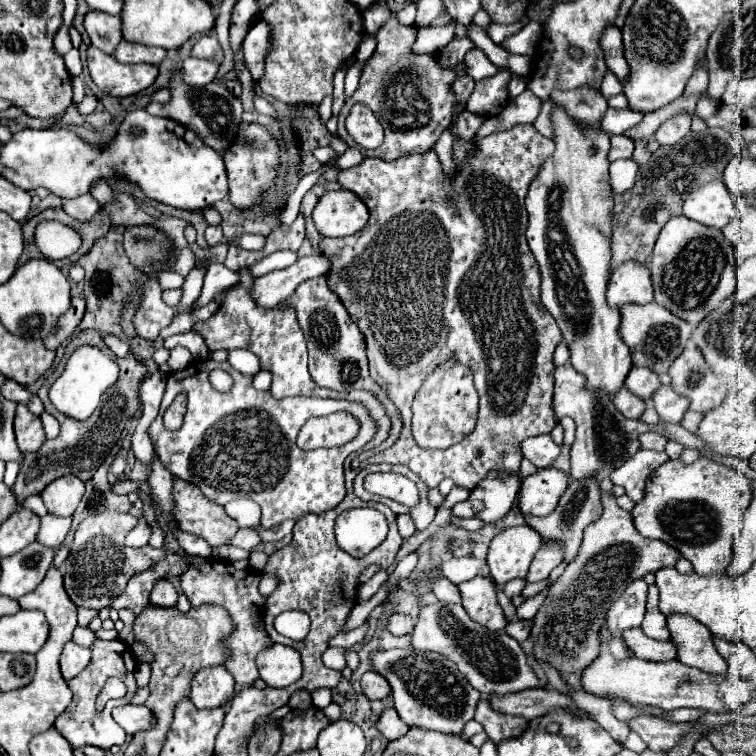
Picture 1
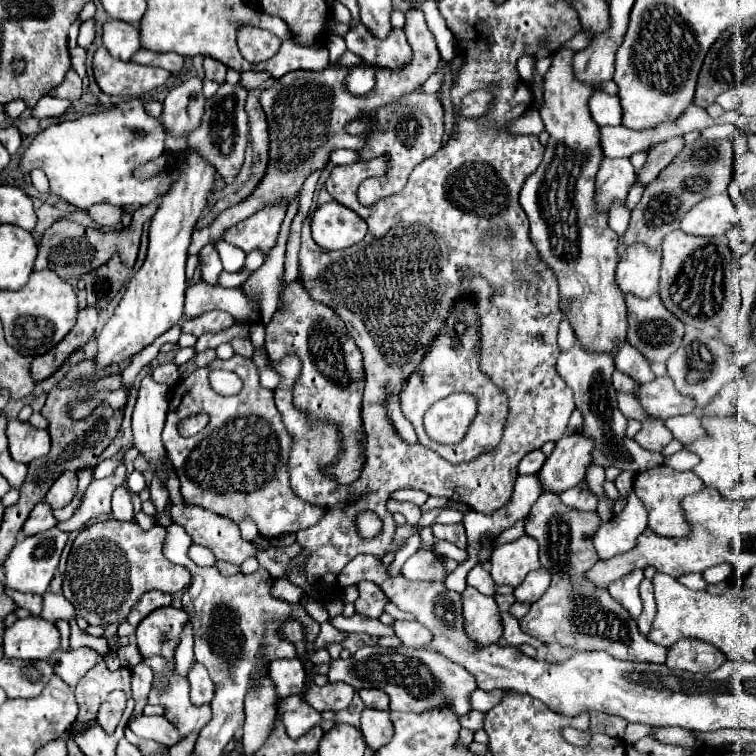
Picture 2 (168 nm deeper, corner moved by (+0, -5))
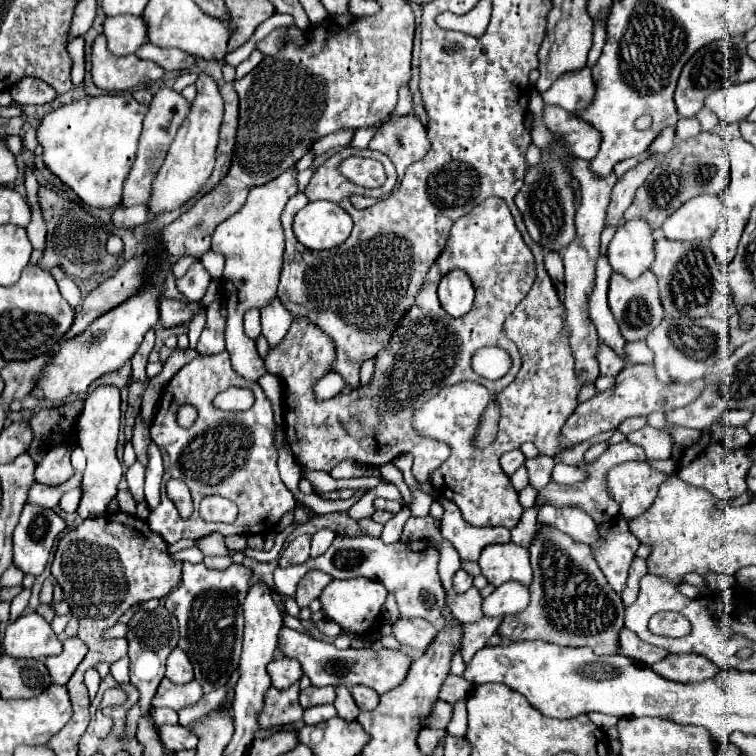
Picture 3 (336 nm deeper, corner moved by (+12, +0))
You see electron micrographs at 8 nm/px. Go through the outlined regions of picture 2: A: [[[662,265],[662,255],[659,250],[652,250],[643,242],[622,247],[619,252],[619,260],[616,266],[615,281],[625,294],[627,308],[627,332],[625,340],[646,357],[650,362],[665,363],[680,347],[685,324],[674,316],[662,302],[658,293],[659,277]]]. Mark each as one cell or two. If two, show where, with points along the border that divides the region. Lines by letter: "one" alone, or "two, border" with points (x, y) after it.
A: two, border (657, 292), (646, 297), (637, 296), (631, 292), (625, 294)

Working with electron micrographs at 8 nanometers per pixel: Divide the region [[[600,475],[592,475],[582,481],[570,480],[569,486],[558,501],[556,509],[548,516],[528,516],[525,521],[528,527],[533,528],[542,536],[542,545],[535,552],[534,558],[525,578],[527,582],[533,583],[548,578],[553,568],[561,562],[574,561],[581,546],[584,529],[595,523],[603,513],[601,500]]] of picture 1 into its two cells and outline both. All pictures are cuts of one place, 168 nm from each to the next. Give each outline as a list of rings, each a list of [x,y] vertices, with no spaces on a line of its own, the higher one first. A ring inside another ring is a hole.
[[[592,475],[582,481],[570,480],[569,486],[558,501],[556,509],[548,516],[528,516],[525,521],[528,527],[539,532],[543,541],[561,540],[565,544],[564,560],[571,563],[581,546],[584,529],[595,523],[603,513],[601,500],[600,475]]]
[[[561,540],[542,541],[542,545],[535,552],[534,558],[525,578],[533,583],[548,578],[553,568],[564,561],[565,544]]]

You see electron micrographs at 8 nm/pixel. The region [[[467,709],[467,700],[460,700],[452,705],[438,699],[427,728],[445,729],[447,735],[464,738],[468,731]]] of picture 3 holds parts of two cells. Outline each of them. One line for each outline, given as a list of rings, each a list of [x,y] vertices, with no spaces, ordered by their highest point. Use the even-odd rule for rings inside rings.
[[[438,699],[432,711],[431,718],[427,723],[427,728],[446,729],[448,724],[450,724],[450,720],[452,720],[452,710],[454,710],[452,704]]]
[[[460,700],[456,702],[454,706],[452,720],[446,727],[447,735],[453,735],[456,737],[464,738],[468,731],[468,712],[467,712],[467,700]]]

